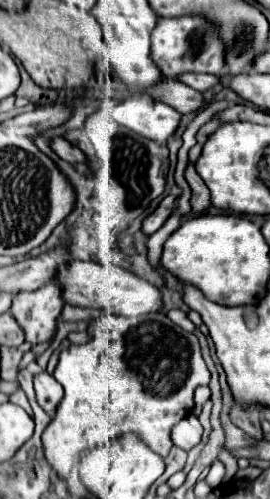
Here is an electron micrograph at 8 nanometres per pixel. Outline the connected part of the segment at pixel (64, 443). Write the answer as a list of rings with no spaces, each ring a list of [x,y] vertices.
[[[108,314],[90,322],[88,328],[92,340],[82,346],[70,346],[60,354],[60,362],[54,370],[54,378],[64,388],[64,398],[42,434],[44,458],[50,468],[60,476],[68,478],[68,474],[76,468],[78,456],[84,450],[98,448],[108,444],[110,440],[134,432],[138,438],[158,456],[166,458],[172,440],[172,426],[188,416],[194,408],[194,388],[210,382],[210,372],[200,356],[198,338],[192,332],[182,330],[176,324],[166,326],[126,326],[126,324],[108,324]]]

